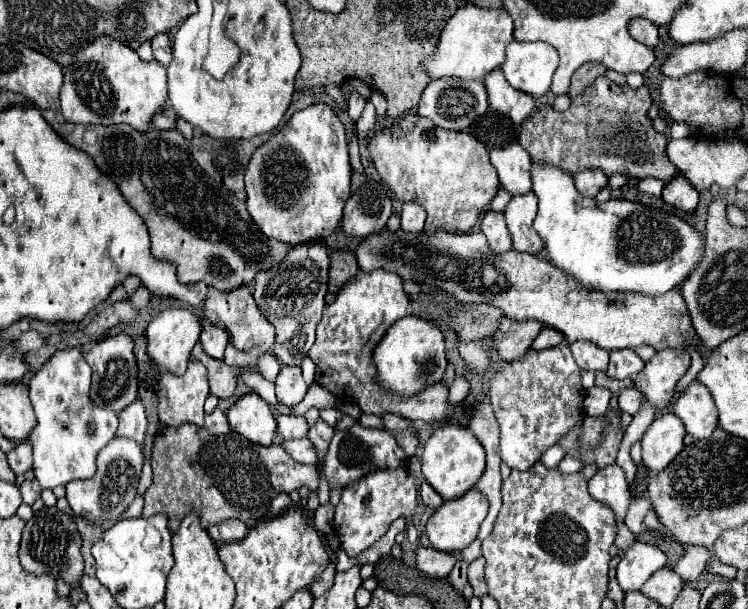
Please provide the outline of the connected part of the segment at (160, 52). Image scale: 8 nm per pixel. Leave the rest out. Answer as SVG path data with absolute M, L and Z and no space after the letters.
M158 34L152 40L152 50L154 50L154 58L164 68L168 68L170 66L170 60L172 60L172 40L170 40L170 36L168 34Z

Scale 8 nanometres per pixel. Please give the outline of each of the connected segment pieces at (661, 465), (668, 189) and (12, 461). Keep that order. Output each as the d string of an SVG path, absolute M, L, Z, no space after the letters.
M660 414L642 436L642 460L650 470L664 470L684 448L684 424L672 414Z
M676 174L662 190L662 200L678 210L694 212L698 204L698 190L682 176Z
M28 442L18 444L8 452L8 464L14 470L14 474L24 474L32 470L32 448Z

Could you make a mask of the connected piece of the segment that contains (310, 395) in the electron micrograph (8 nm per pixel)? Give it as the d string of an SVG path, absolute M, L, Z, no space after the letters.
M314 383L308 388L304 400L292 408L292 414L302 416L308 408L316 407L318 410L324 410L324 408L334 408L334 404L336 404L336 396L328 388Z

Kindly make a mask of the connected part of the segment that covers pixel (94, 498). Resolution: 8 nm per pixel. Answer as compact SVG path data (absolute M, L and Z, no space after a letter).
M114 438L100 454L98 454L98 472L94 478L88 480L72 480L66 486L66 500L72 508L72 512L92 524L98 522L116 522L126 508L136 498L136 488L142 472L142 448L134 440L126 438Z

